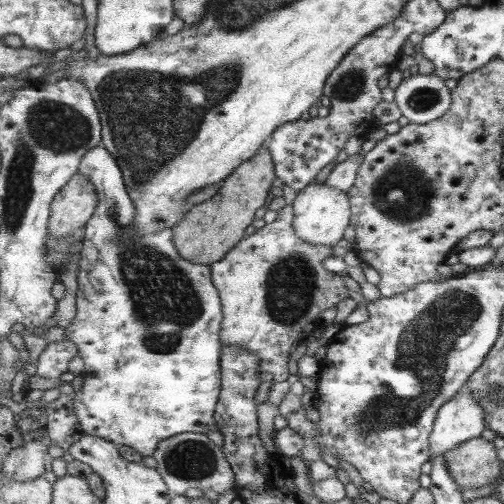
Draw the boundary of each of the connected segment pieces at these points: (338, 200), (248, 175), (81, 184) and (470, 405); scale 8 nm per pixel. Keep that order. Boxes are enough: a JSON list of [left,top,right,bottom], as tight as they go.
[[293,182,352,247],[175,144,275,266],[48,173,99,238],[430,387,485,455]]

